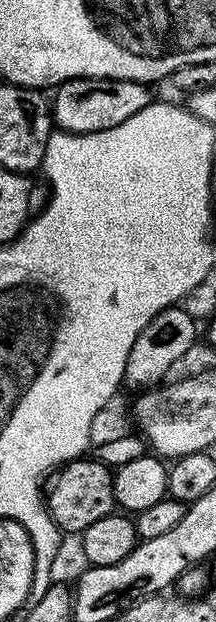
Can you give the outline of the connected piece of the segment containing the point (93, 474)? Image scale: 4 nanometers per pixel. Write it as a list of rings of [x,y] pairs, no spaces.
[[[80,458],[64,464],[54,477],[55,485],[46,493],[48,512],[64,533],[82,534],[93,522],[98,522],[116,511],[115,477],[112,469],[94,458]]]

